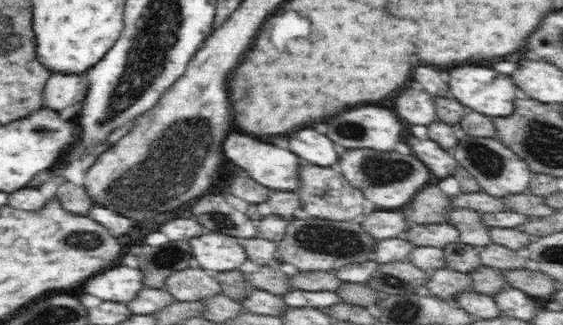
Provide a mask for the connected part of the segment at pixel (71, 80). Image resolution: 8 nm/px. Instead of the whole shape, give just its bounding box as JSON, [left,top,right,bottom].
[43,74,86,112]

